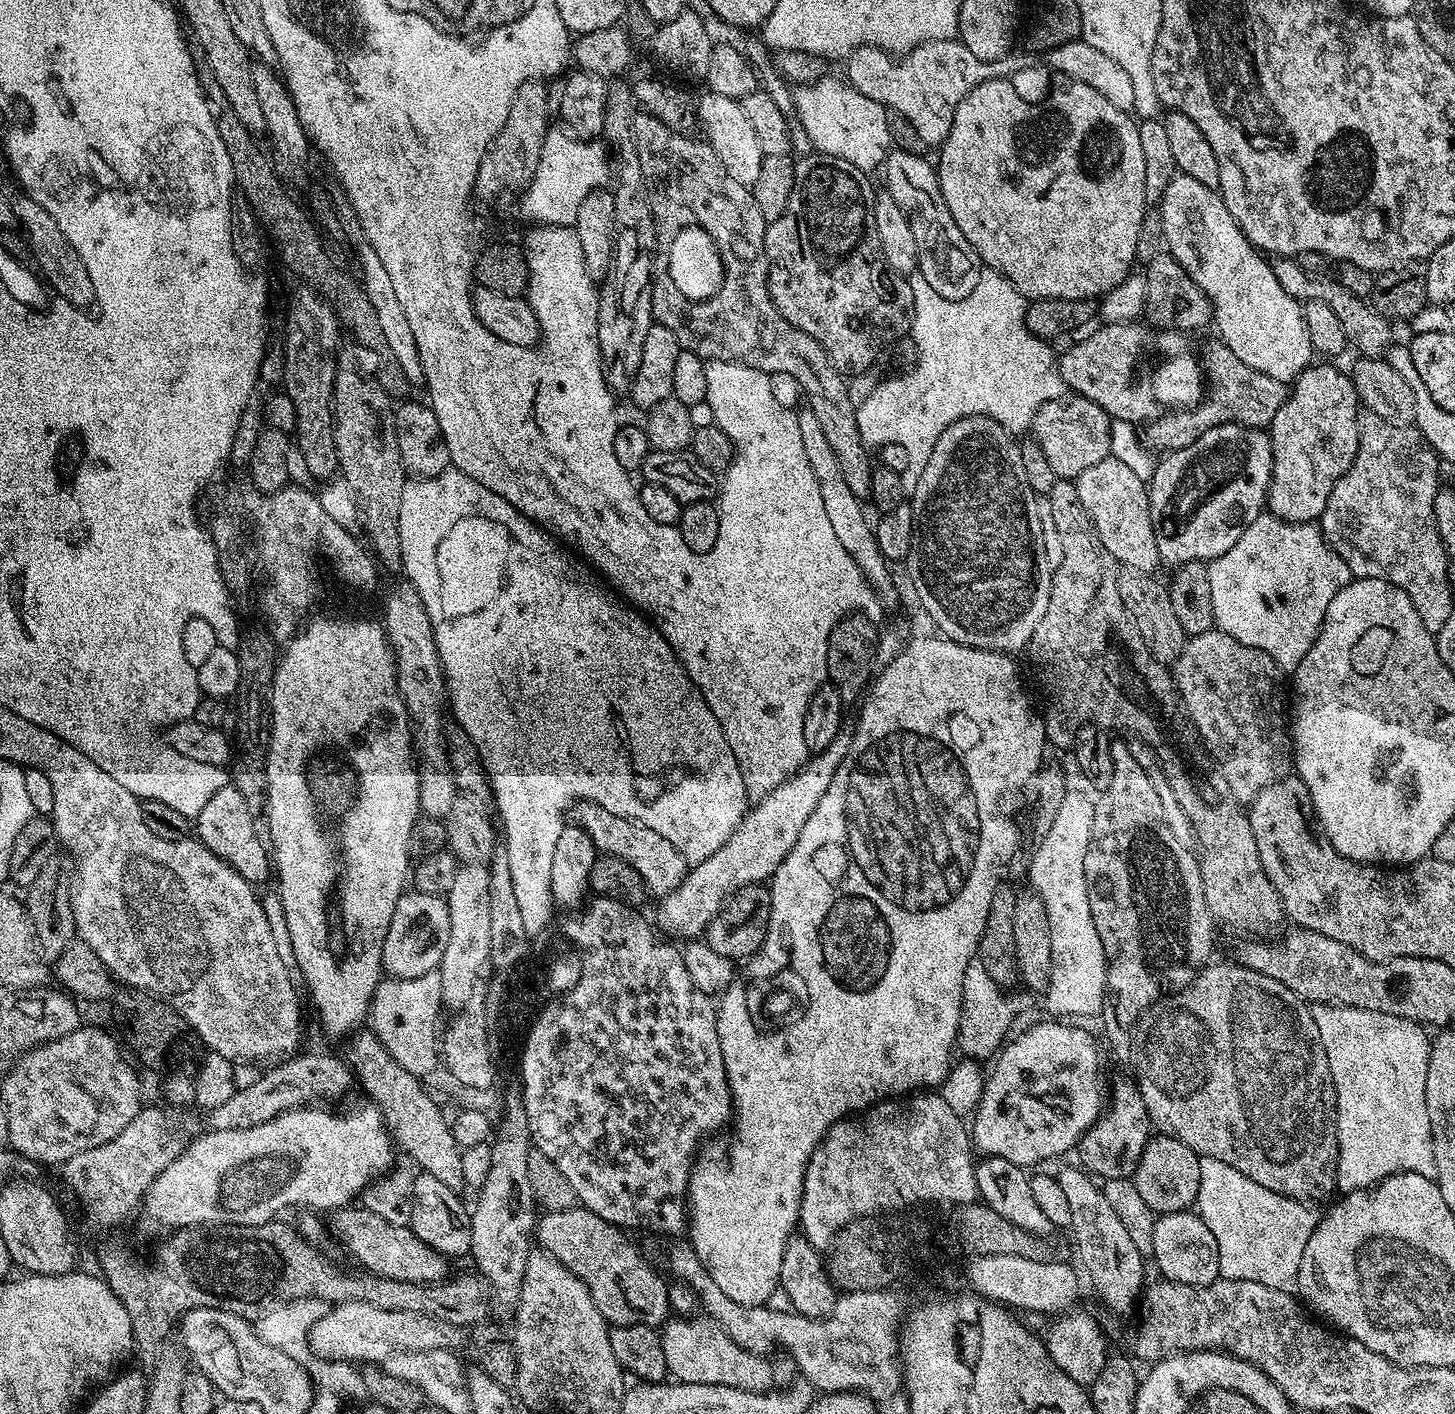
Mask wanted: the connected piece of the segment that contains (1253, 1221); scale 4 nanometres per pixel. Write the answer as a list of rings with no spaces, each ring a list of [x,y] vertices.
[[[1200,1157],[1200,1185],[1195,1211],[1210,1226],[1214,1242],[1218,1242],[1220,1274],[1226,1280],[1262,1282],[1274,1290],[1295,1293],[1292,1287],[1292,1264],[1302,1262],[1300,1248],[1280,1248],[1280,1216],[1268,1216],[1268,1190],[1250,1182],[1246,1174],[1238,1174],[1234,1166],[1218,1162],[1218,1158]]]

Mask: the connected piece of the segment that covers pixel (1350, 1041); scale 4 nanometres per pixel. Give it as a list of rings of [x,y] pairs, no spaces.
[[[1317,1004],[1310,1014],[1316,1023],[1315,1032],[1322,1038],[1326,1058],[1330,1062],[1330,1074],[1336,1087],[1336,1137],[1338,1138],[1338,1162],[1336,1163],[1336,1186],[1341,1193],[1358,1192],[1361,1188],[1374,1188],[1388,1176],[1397,1176],[1400,1172],[1413,1172],[1423,1176],[1435,1177],[1434,1150],[1432,1149],[1432,1131],[1430,1114],[1426,1114],[1426,1066],[1430,1036],[1421,1025],[1400,1020],[1397,1016],[1387,1016],[1381,1012],[1367,1012],[1361,1008],[1343,1008],[1337,1004]]]

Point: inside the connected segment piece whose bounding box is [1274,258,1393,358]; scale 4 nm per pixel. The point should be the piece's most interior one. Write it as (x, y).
(1369, 331)

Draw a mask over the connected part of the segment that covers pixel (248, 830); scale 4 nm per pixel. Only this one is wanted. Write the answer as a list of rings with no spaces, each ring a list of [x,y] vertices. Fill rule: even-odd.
[[[232,783],[220,788],[218,794],[214,794],[214,798],[202,806],[200,813],[194,817],[194,832],[200,843],[205,844],[218,859],[228,863],[239,876],[246,878],[248,884],[261,886],[267,882],[268,876],[270,880],[273,875],[274,864],[265,841],[258,838],[250,806],[246,806],[246,798],[238,794]]]

